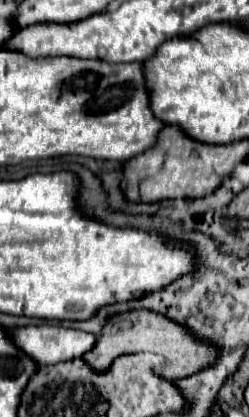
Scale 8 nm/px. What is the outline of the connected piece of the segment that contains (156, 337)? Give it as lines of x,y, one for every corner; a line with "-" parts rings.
127,311
127,313
109,315
103,331
97,335
93,349
83,355
83,361
93,371
105,373
115,361
115,357
127,355
127,353
139,353
139,351
161,355
165,359
165,367
159,375
167,381
193,375
203,365
207,365
207,361
211,361
211,353
207,353
203,345
195,345
195,341
191,341
191,337
187,337
187,333
179,329
179,325
171,325
167,317
159,317
157,313
151,313
151,311

